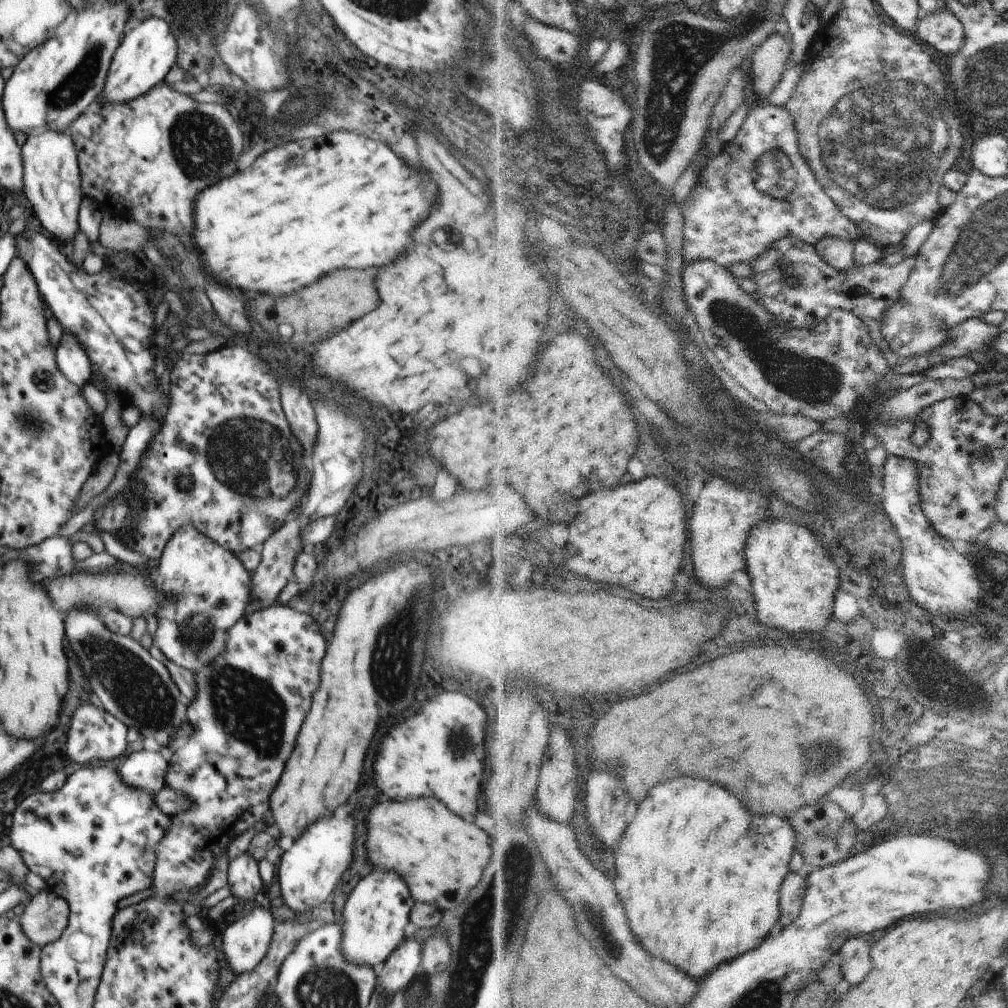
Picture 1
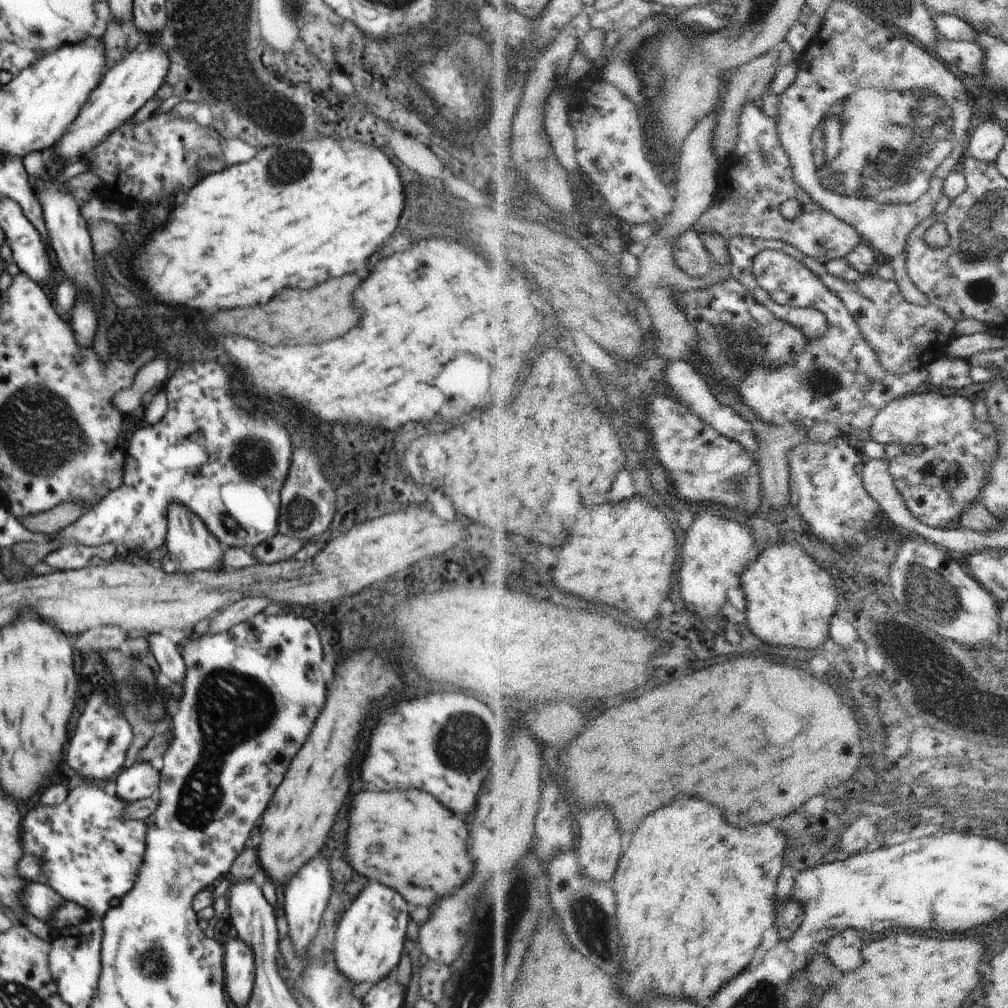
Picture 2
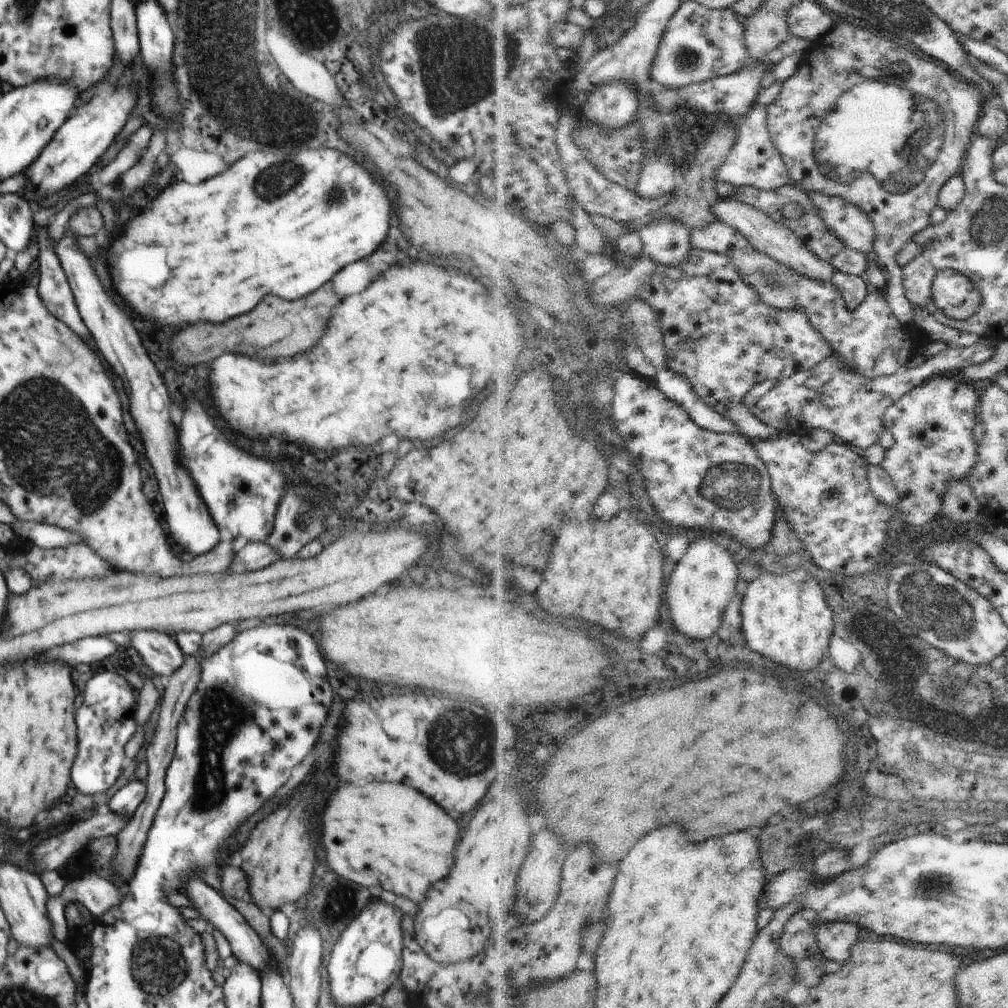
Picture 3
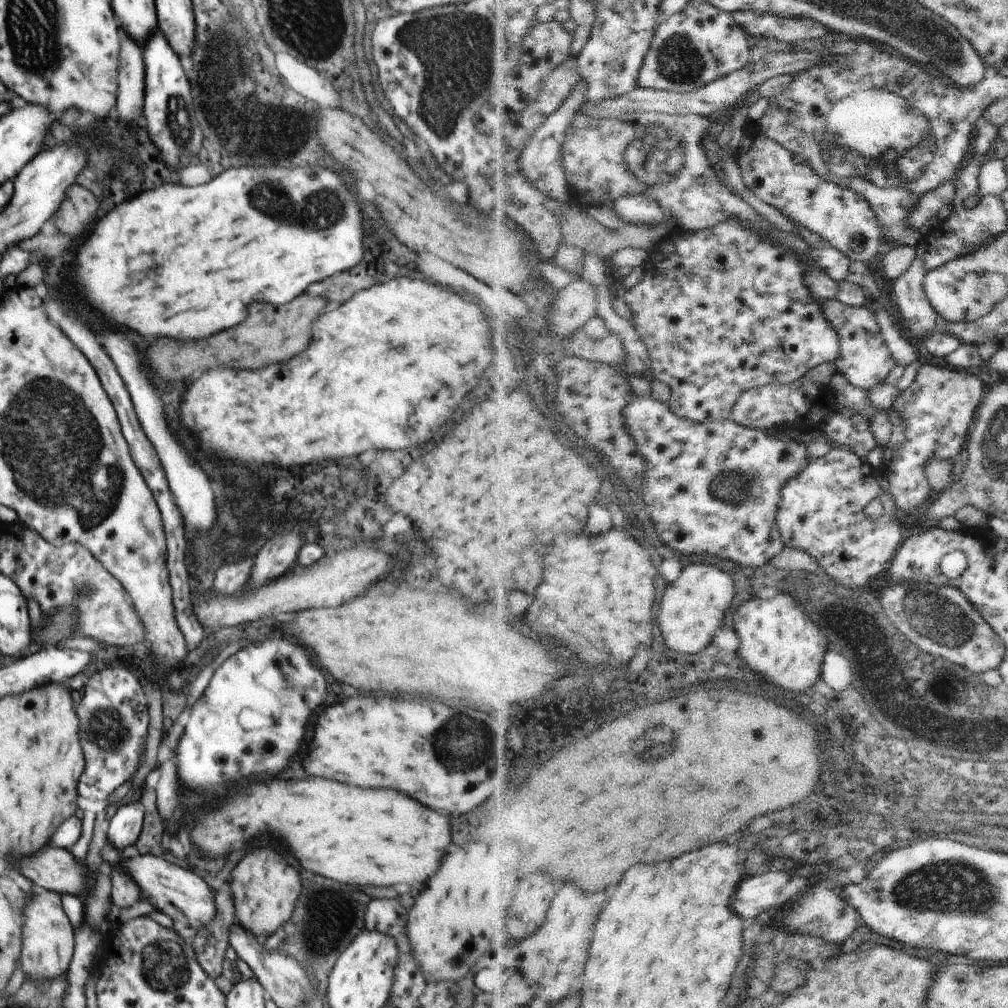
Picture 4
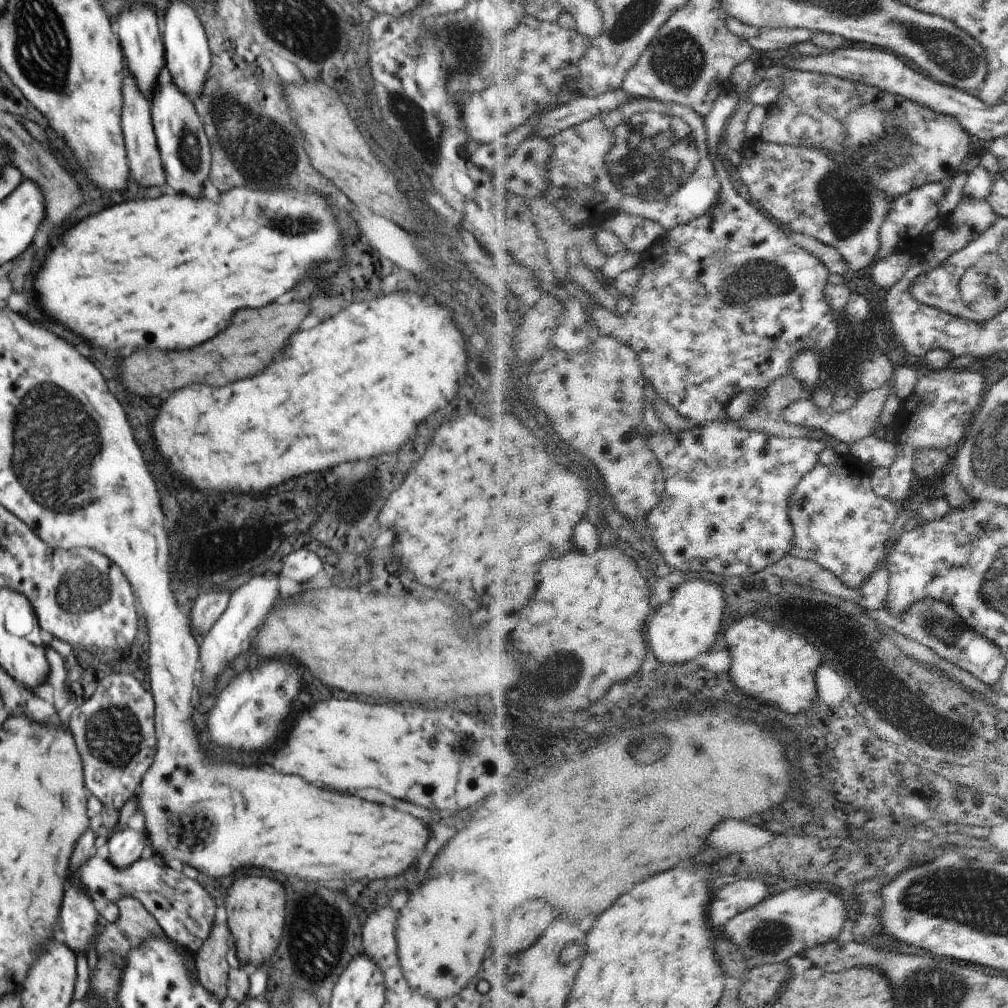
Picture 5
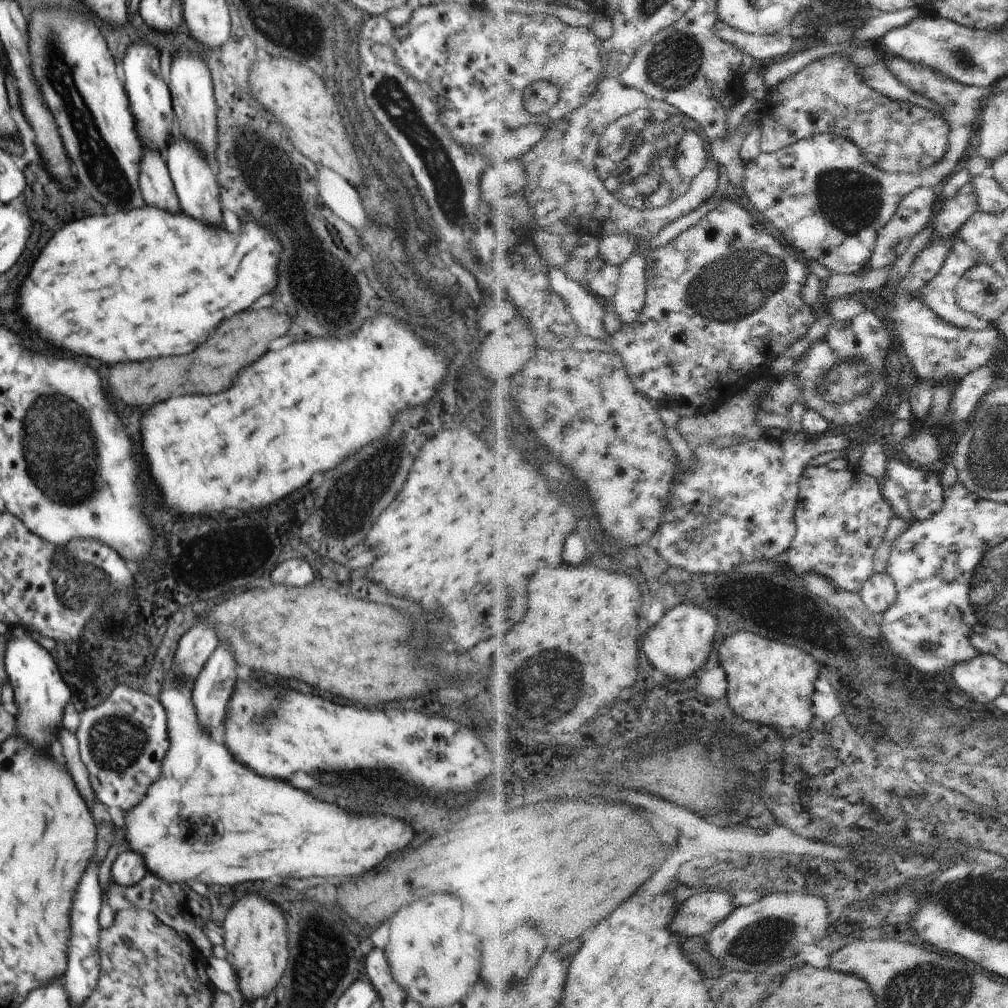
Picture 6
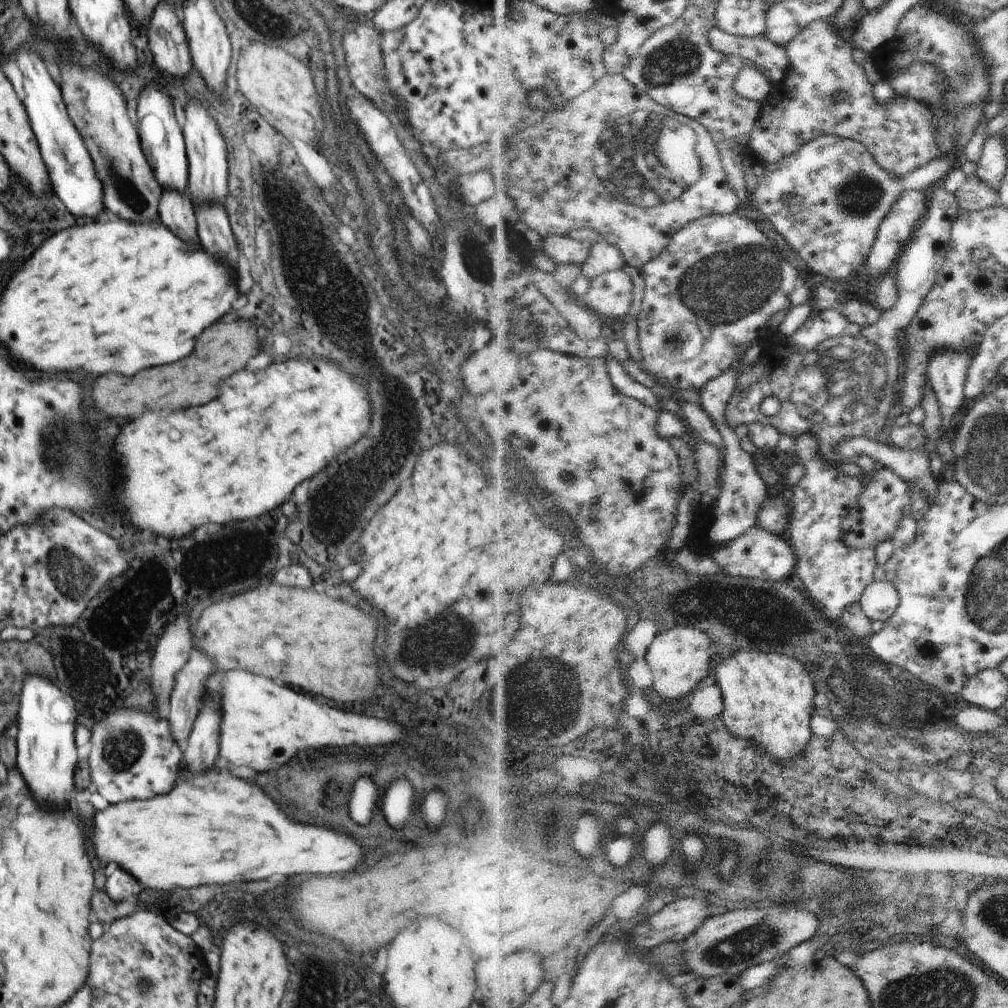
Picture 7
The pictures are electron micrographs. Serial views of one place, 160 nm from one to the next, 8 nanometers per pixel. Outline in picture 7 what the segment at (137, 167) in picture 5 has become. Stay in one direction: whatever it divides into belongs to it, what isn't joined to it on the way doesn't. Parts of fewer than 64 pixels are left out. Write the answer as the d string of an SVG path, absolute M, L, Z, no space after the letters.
M163 190L158 210L170 232L188 244L198 244L197 218L188 193Z

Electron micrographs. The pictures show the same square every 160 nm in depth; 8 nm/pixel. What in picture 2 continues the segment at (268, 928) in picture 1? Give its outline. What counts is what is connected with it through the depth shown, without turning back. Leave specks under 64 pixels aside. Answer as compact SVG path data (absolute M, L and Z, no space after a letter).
M239 937L230 939L223 948L223 973L226 992L236 1006L246 1006L255 983L255 958L252 949Z

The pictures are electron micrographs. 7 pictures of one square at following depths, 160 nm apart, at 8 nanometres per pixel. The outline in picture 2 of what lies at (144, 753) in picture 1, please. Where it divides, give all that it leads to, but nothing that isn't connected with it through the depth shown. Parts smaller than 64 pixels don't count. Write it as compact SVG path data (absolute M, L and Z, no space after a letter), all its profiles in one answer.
M139 762L138 766L131 766L119 772L116 778L116 796L124 802L131 803L140 799L147 799L157 794L159 782L161 781L160 771L155 770L149 763Z

